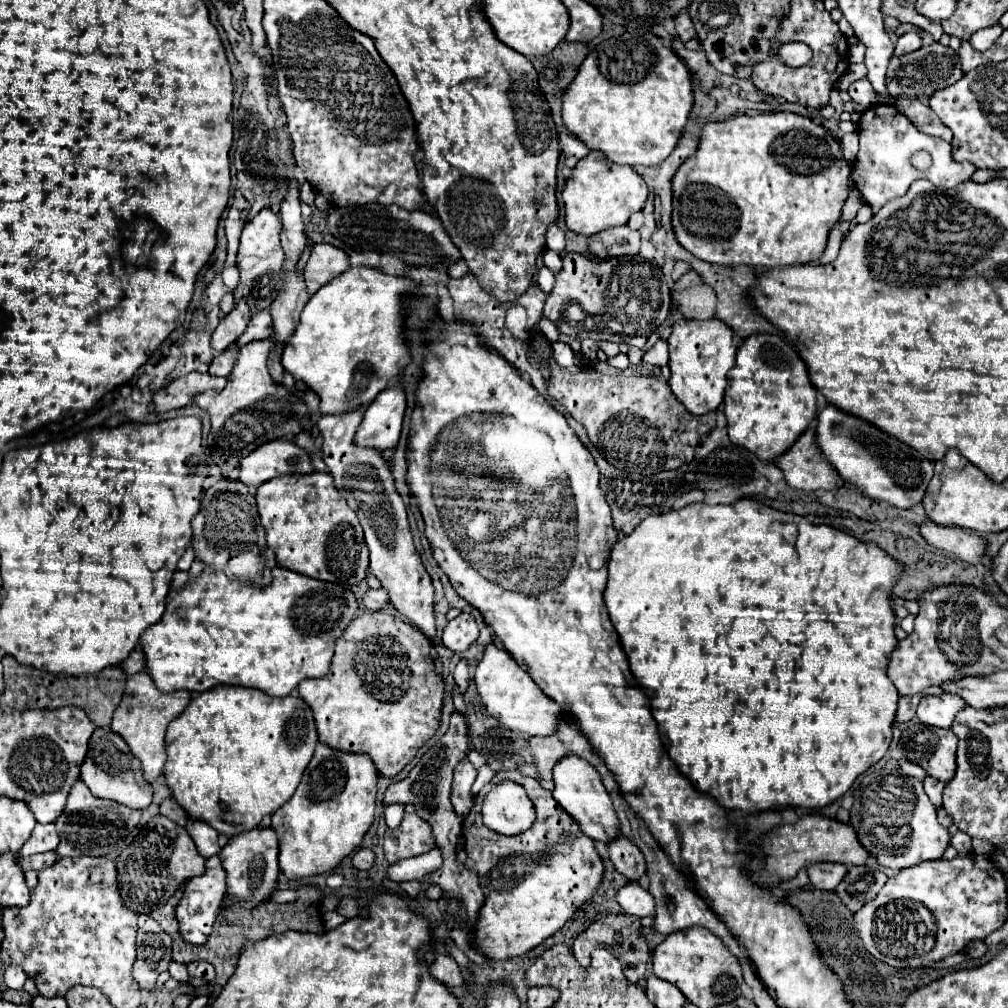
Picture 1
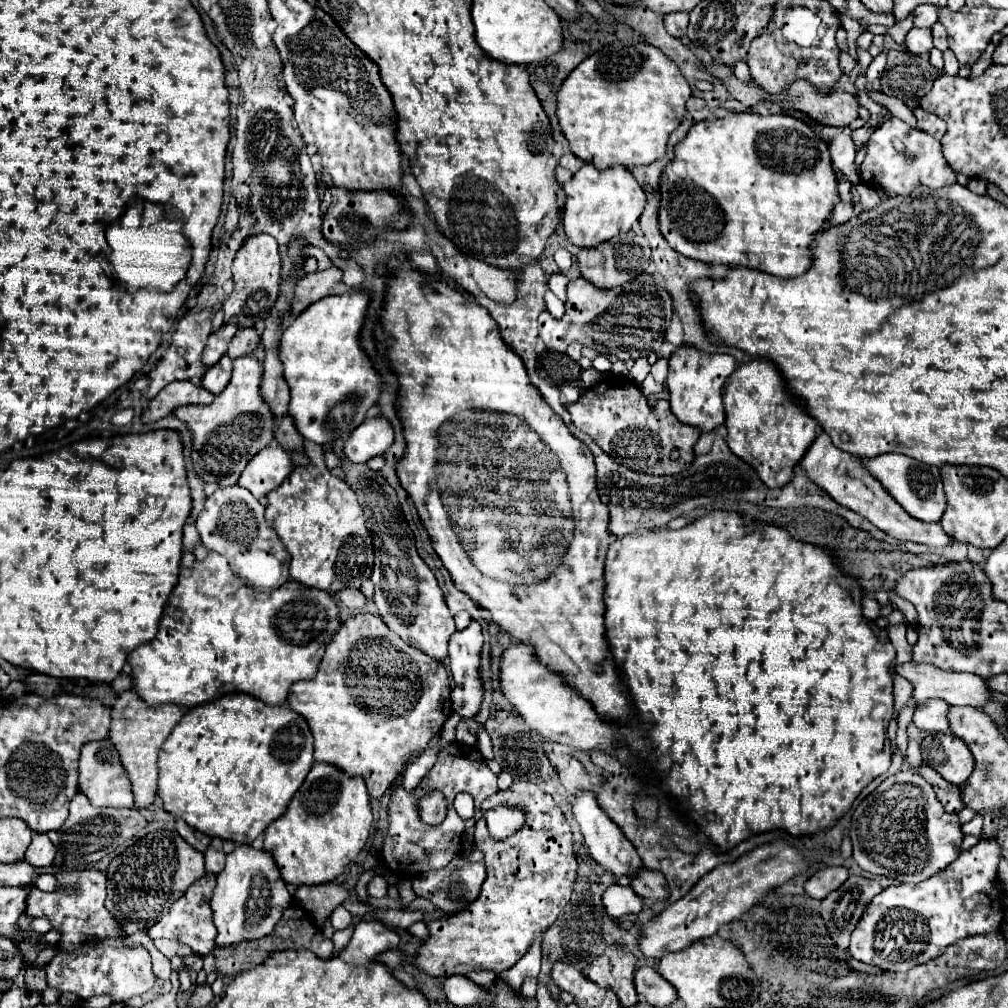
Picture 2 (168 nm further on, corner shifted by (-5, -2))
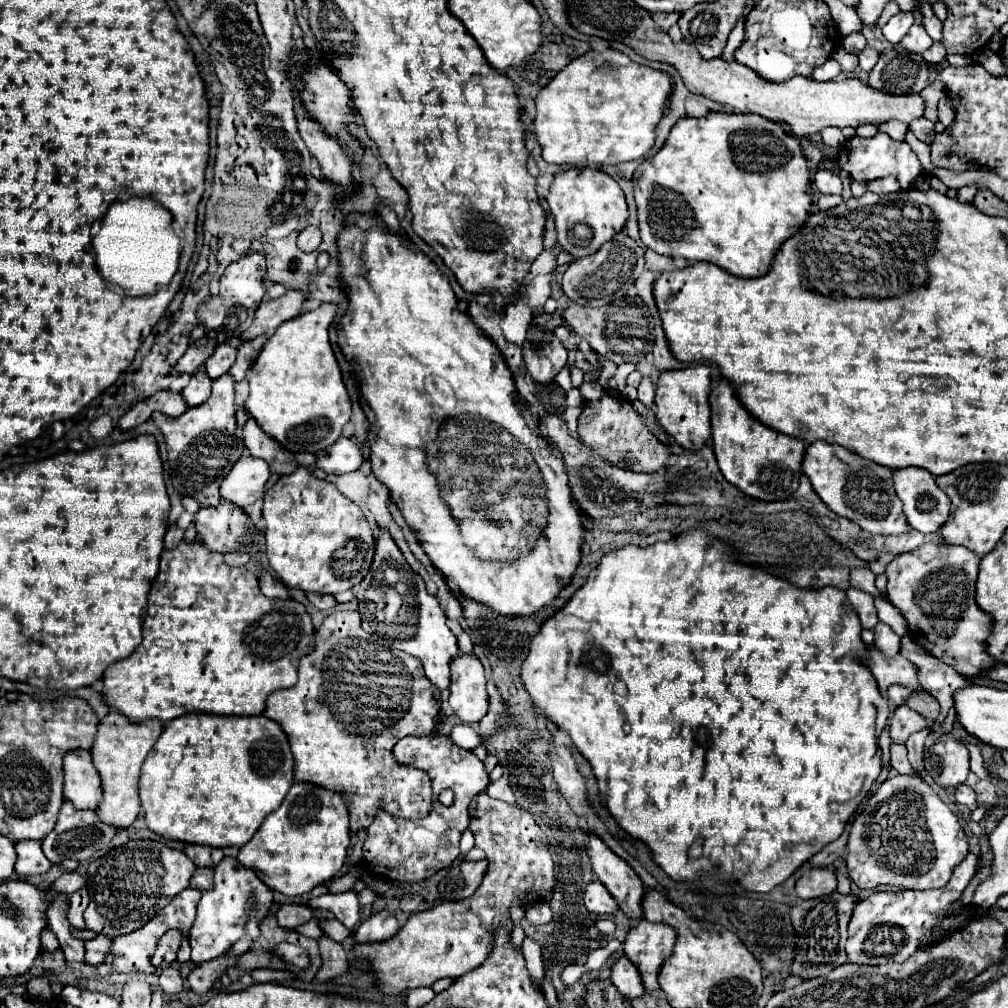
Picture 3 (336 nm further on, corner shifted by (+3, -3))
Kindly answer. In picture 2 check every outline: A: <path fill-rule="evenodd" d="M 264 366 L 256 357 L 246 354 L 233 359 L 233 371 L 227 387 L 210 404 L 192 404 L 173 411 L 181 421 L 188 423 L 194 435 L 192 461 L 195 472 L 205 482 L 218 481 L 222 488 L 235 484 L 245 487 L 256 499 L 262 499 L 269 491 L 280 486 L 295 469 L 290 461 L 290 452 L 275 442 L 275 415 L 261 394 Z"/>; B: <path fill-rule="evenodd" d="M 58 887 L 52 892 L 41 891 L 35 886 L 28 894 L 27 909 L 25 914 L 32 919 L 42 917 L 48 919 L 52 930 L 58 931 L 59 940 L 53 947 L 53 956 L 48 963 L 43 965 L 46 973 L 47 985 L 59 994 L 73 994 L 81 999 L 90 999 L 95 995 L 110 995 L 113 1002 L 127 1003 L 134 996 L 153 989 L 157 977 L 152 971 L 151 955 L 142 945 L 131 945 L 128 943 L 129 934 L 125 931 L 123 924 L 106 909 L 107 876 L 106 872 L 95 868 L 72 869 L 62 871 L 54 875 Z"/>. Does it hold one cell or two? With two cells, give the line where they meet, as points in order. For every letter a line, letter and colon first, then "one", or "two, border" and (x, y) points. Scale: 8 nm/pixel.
A: two, border (275, 442), (262, 448), (245, 465), (237, 478), (237, 483)
B: one

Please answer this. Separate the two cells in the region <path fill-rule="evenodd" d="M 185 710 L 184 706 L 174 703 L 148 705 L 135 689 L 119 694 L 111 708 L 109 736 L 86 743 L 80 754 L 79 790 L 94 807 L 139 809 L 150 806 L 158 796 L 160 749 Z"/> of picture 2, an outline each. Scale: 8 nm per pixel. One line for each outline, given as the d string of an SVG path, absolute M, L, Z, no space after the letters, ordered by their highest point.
M135 689L119 694L117 703L111 708L110 742L118 750L120 761L130 776L131 790L137 809L150 806L155 800L158 787L158 756L162 744L172 729L184 716L186 708L174 703L148 705Z
M110 738L91 741L82 747L79 759L79 790L94 807L115 807L137 809L130 776L120 761L118 750Z

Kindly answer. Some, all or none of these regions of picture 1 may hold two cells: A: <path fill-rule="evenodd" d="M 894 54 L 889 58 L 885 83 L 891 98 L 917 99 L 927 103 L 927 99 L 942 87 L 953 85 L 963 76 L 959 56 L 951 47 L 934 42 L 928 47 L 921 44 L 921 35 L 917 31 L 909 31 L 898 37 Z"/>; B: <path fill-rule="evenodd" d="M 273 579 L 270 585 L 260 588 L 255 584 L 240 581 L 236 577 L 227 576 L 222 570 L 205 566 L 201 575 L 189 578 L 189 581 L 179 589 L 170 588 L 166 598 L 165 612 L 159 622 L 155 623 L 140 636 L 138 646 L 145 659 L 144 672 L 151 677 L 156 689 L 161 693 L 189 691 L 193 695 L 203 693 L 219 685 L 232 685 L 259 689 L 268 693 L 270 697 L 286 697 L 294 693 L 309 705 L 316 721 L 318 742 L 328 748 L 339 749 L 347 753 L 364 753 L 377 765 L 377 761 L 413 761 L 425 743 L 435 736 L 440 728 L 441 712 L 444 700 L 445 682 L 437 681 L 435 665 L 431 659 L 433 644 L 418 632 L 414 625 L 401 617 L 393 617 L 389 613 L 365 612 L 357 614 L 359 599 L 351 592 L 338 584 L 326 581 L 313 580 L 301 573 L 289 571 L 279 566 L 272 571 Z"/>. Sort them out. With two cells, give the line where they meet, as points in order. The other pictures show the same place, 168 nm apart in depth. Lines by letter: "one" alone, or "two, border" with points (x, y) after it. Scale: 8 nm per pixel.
A: two, border (922, 46), (905, 54), (893, 54)
B: two, border (356, 613), (334, 642), (328, 671), (323, 676), (302, 680), (296, 687), (295, 692)

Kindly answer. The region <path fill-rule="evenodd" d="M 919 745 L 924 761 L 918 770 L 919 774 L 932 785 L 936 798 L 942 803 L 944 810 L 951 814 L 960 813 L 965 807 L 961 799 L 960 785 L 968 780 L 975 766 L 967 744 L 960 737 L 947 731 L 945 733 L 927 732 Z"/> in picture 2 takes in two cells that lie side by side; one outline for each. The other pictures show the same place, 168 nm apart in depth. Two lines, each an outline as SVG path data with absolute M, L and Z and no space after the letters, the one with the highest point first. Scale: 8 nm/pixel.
M950 731L927 732L919 745L923 764L937 771L949 783L960 786L972 774L973 755L967 744Z
M925 764L919 768L918 772L932 785L936 798L942 803L944 810L951 814L957 814L964 809L960 786L949 783L937 771Z

